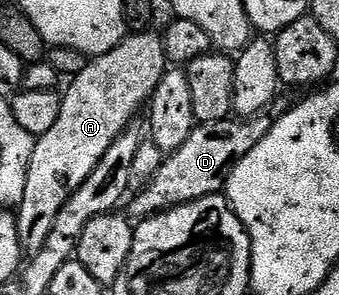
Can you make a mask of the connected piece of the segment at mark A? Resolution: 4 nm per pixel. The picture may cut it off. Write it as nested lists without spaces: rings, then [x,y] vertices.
[[[130,32],[118,46],[110,46],[107,54],[99,58],[91,57],[86,67],[78,75],[71,77],[70,87],[62,94],[60,116],[56,116],[56,124],[48,128],[48,132],[37,135],[32,160],[28,164],[28,180],[24,180],[24,196],[16,207],[20,244],[27,255],[33,256],[44,248],[48,236],[52,236],[52,224],[56,224],[56,216],[70,197],[88,180],[92,168],[100,164],[100,156],[112,148],[112,144],[135,121],[138,109],[145,107],[150,97],[156,92],[156,84],[164,77],[168,69],[161,33]]]

